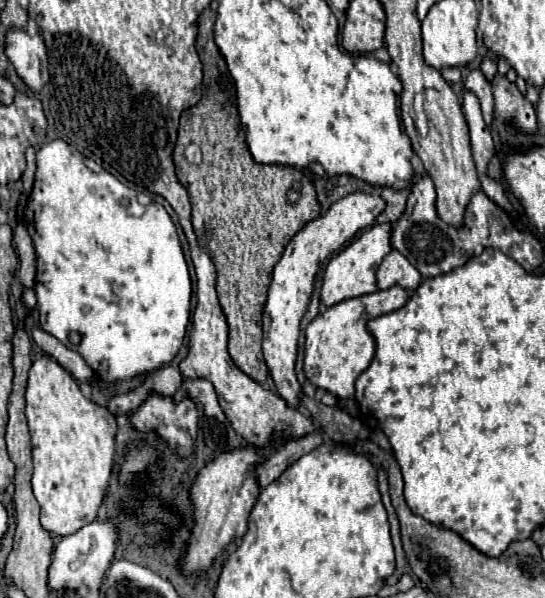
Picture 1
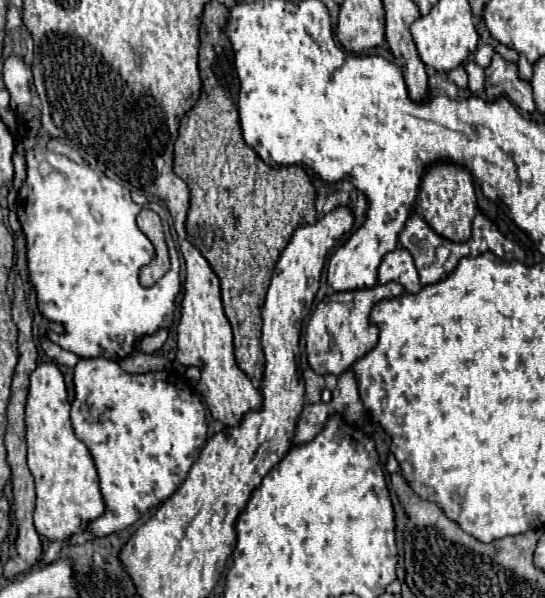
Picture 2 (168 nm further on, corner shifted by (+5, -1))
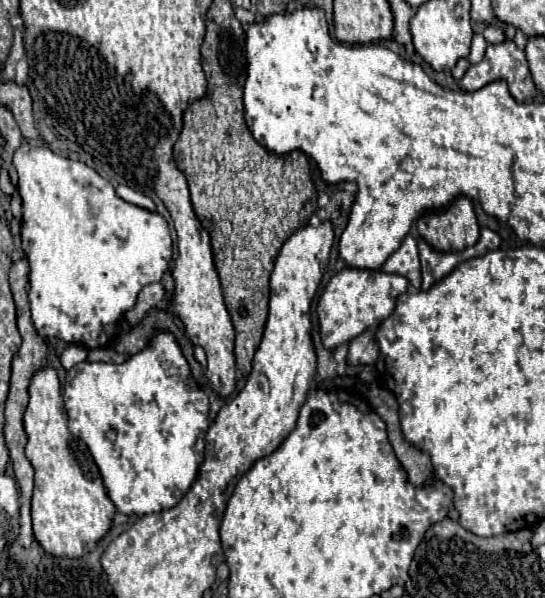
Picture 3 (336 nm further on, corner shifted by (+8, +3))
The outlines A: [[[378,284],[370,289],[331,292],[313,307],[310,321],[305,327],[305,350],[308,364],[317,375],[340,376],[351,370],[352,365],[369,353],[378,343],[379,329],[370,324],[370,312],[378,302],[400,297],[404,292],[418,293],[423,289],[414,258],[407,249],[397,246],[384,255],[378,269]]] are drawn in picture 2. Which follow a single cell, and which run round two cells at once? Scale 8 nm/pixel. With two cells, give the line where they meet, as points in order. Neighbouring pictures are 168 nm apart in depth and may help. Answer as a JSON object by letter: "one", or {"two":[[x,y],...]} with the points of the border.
{"A":{"two":[[378,284],[395,281],[405,291]]}}

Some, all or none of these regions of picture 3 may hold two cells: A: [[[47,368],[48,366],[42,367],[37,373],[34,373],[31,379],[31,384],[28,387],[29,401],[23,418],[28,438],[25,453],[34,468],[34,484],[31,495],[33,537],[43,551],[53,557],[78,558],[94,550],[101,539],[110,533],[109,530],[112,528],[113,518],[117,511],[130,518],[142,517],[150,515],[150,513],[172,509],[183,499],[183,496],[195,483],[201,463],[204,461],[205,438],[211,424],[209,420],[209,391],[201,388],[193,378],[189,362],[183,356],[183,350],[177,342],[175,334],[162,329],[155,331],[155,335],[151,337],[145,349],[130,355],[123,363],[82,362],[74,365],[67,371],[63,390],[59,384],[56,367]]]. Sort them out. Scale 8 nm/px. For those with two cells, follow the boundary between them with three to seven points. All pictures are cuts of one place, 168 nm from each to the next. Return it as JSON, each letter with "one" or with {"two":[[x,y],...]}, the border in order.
{"A":{"two":[[62,390],[67,427],[85,443],[100,472],[106,493],[117,510]]}}

